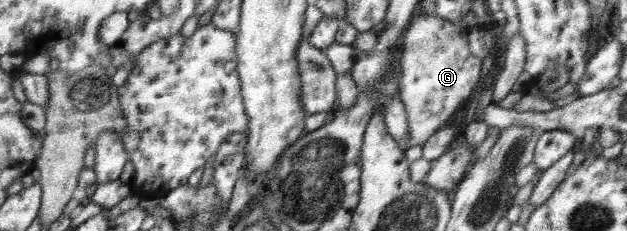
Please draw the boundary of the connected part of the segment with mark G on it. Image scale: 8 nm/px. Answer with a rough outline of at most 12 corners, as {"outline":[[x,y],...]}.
{"outline":[[414,19],[399,97],[423,145],[479,88],[471,28]]}

